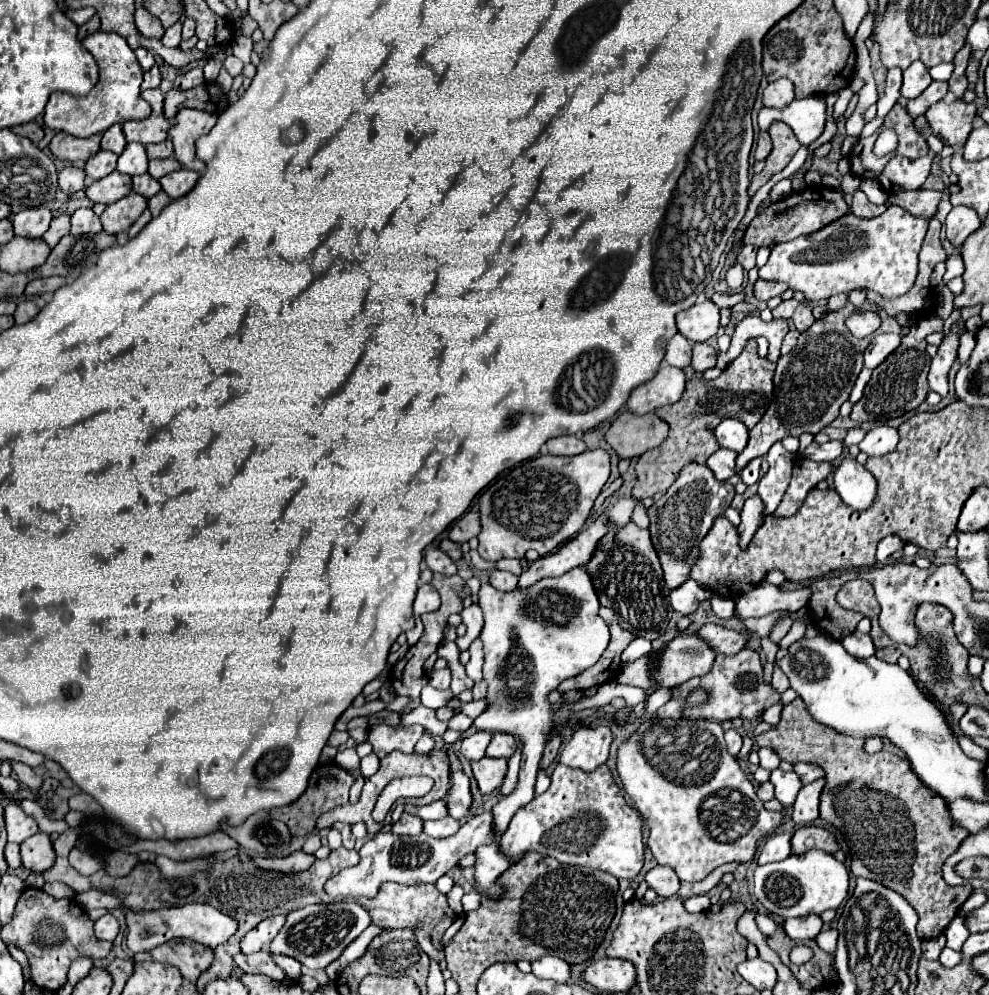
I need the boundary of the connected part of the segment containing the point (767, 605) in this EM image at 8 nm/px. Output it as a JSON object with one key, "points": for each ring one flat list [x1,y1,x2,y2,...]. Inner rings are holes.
{"points":[[758,583,736,601,740,617,764,617,774,611,798,611,808,603,808,587,784,591,770,583]]}

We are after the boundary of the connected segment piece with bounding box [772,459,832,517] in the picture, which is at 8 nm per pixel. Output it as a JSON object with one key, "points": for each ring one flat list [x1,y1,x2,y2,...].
{"points":[[798,459,794,463,794,471,792,471,788,491,786,491,784,499,780,501,780,505,776,507,776,511,772,515,774,517,790,517,790,515,794,515,800,509,802,501,806,499,808,491,812,487,816,487,816,483,826,479,830,471,832,471,830,463,816,463,816,461]]}

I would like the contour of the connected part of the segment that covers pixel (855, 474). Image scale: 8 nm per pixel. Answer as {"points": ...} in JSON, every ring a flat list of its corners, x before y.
{"points":[[850,455,842,457,842,463,834,467,834,489,846,505,856,511,872,505,876,495,876,479,864,465,860,465]]}

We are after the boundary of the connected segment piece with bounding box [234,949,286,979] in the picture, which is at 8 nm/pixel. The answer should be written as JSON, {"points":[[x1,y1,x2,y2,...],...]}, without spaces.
{"points":[[262,949,258,953,252,953,252,955,242,955,238,953,234,957,234,963,236,967,240,967,244,973,262,973,262,975,268,975,272,979,284,979,286,973,284,969,280,969,274,959,270,957,268,949]]}

